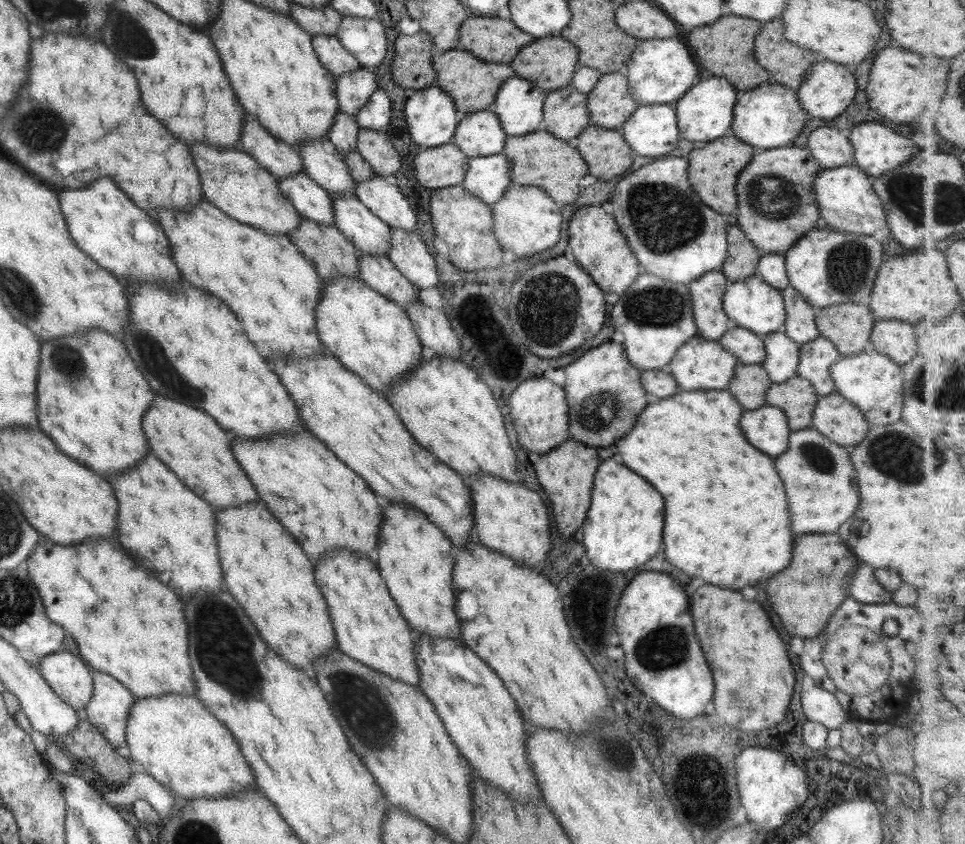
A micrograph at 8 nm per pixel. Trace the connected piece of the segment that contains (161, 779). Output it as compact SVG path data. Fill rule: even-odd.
M165 694L163 696L151 697L151 698L134 698L131 702L131 709L128 711L125 741L127 747L129 747L129 759L133 763L139 763L145 770L146 774L149 774L156 782L159 782L162 786L165 786L168 790L173 792L177 798L185 798L185 800L191 800L191 798L223 798L229 794L239 794L241 790L256 789L255 780L251 771L251 768L247 765L247 762L243 760L243 755L239 750L239 746L232 738L230 730L227 730L219 720L215 720L207 710L203 710L203 704L199 700L195 700L191 695L185 694Z

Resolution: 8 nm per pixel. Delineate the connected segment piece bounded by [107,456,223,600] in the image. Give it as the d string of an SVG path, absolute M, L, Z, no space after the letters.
M145 456L135 468L129 472L123 472L119 476L109 476L107 478L115 498L119 502L119 520L117 520L117 538L123 548L129 550L131 558L137 560L147 560L149 566L153 566L153 556L155 548L167 546L171 552L171 558L167 558L166 572L151 572L151 576L157 576L159 582L171 586L171 590L187 600L191 594L197 590L203 590L207 594L219 592L221 586L221 568L219 568L219 558L217 558L217 546L215 546L215 514L207 502L197 498L191 490L187 490L157 458Z

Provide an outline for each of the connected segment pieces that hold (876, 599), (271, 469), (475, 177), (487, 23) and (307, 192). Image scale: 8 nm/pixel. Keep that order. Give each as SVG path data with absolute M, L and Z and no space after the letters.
M859 564L855 567L855 572L851 574L849 588L847 588L847 596L863 604L892 602L891 594L875 580L874 569L867 564Z
M273 436L255 442L233 438L231 450L241 470L253 482L257 496L295 538L311 564L327 550L351 550L365 558L373 556L379 522L383 520L375 494L313 436Z
M499 153L469 158L467 170L460 185L471 196L492 205L503 196L509 184L512 182L507 173L507 159L503 153Z
M466 17L458 30L462 48L488 63L509 64L521 47L535 39L513 26L510 19Z
M303 171L277 179L277 187L302 218L322 226L334 225L328 192L317 186Z

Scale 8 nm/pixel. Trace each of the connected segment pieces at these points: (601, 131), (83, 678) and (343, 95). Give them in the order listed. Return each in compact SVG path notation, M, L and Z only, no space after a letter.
M589 124L576 138L577 150L587 162L587 170L593 178L607 183L631 167L635 153L623 141L619 130Z
M61 651L39 658L39 674L71 709L85 709L91 698L91 669L81 657Z
M365 67L334 76L334 83L338 112L353 117L377 89L372 69Z

